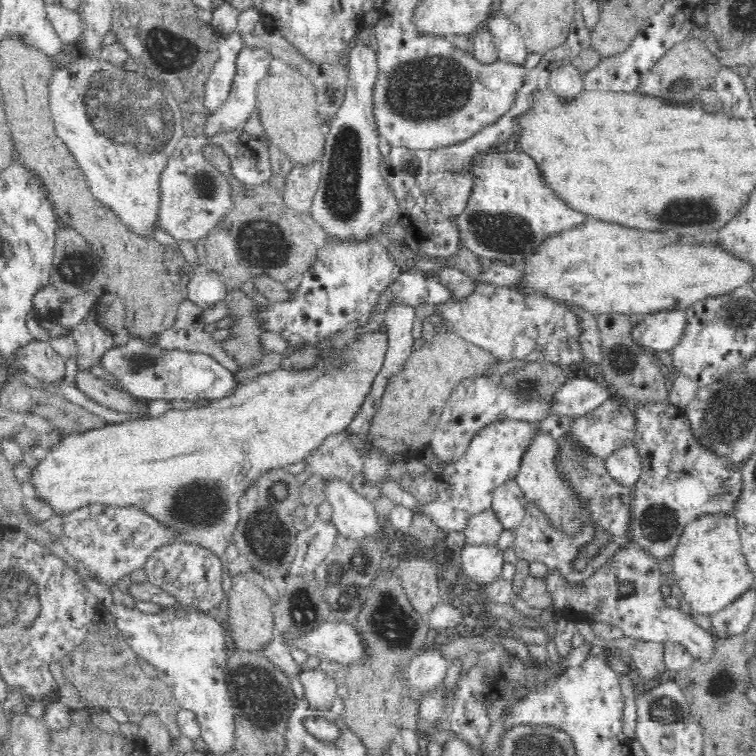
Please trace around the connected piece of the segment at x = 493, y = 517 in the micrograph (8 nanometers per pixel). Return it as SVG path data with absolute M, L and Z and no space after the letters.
M492 508L473 514L464 528L466 541L496 545L505 529Z

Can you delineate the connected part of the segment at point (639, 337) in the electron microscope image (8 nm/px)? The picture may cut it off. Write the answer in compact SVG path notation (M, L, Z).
M671 309L645 315L631 328L629 335L632 343L651 352L671 352L684 336L686 314L686 311Z

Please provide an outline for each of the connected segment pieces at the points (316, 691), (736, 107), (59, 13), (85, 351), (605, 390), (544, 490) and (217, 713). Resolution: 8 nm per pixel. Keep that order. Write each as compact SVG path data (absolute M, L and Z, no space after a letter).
M309 670L302 672L300 683L305 692L303 701L308 703L310 711L329 710L334 699L341 695L340 686L337 686L332 678L322 675L318 670L312 673Z
M721 66L713 83L712 94L720 94L724 108L732 110L732 114L748 114L751 104L744 84L735 69Z
M61 4L45 5L45 20L53 28L65 48L77 45L83 31L78 11L64 8Z
M92 307L91 312L74 328L72 335L77 342L77 360L76 368L80 372L92 372L96 366L102 366L102 358L108 350L113 348L114 339L113 334L106 328L100 326L96 321L97 310Z
M570 373L556 394L554 414L564 414L576 420L604 404L612 395L611 389L595 374Z
M536 429L530 437L530 444L526 446L526 450L521 454L520 466L515 479L522 487L528 502L536 501L544 509L544 513L548 514L548 517L554 521L554 525L558 525L566 533L573 533L579 529L588 507L575 500L575 494L571 494L571 484L565 482L559 472L555 472L553 456L558 453L558 450L560 450L558 440L542 429Z
M112 605L109 613L124 636L127 645L156 670L159 678L172 691L181 709L194 712L200 725L201 750L226 754L233 749L235 728L235 699L227 668L227 635L214 613L180 606L163 608L162 612L145 614L136 607Z

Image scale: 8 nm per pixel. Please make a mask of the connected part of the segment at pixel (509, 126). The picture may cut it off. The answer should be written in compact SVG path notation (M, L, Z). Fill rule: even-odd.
M576 14L576 24L570 30L568 42L546 52L540 62L525 76L524 84L519 88L517 97L510 110L503 114L494 124L482 129L470 138L456 144L435 149L409 149L408 147L391 147L391 151L381 162L381 176L395 193L399 203L397 221L408 229L412 242L419 254L426 258L444 259L456 254L460 249L460 232L457 219L467 210L475 182L475 160L491 153L502 144L514 147L518 132L522 130L520 116L528 114L534 108L534 94L549 88L550 72L558 66L571 64L582 50L591 47L590 31L582 14ZM513 138L513 139L512 139ZM404 156L408 164L404 167Z

